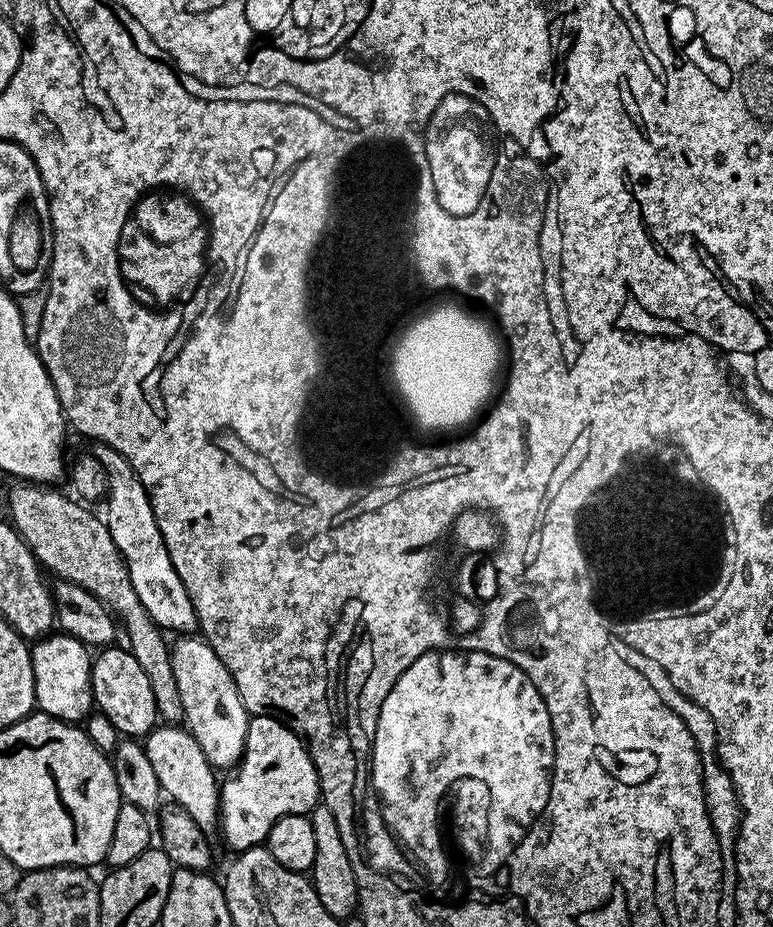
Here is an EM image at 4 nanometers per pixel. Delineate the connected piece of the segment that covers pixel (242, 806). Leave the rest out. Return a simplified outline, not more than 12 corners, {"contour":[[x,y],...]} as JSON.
{"contour":[[249,719],[220,784],[219,831],[239,854],[278,818],[308,816],[320,779],[304,741]]}

